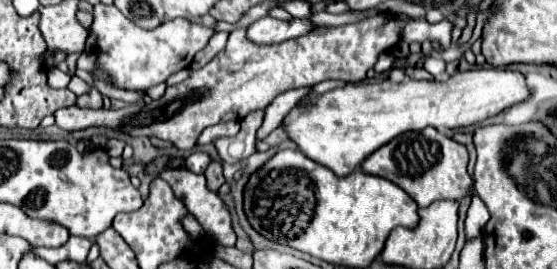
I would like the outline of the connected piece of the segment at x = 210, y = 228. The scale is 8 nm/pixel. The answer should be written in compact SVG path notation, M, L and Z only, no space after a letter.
M183 167L183 169L163 171L161 177L171 185L175 197L183 201L187 211L197 217L205 233L213 235L225 247L235 245L231 215L217 197L217 193L207 191L203 175L195 175Z

